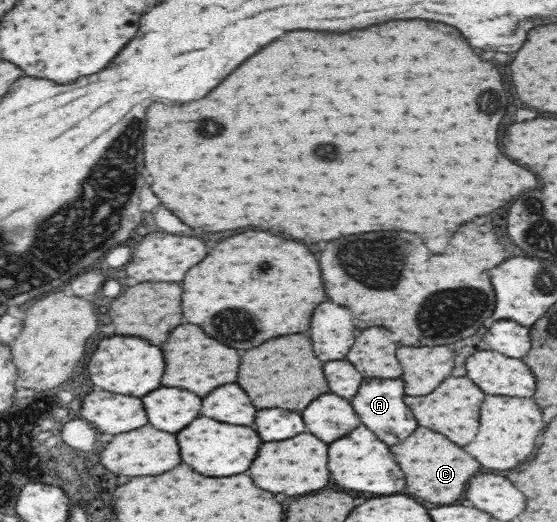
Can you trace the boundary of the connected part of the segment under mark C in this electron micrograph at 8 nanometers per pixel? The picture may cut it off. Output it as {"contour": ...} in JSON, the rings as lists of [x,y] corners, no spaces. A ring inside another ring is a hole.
{"contour":[[[416,429],[410,437],[406,437],[402,443],[390,447],[396,463],[402,467],[406,477],[406,493],[412,497],[418,497],[422,501],[434,503],[434,505],[452,505],[456,499],[462,497],[466,483],[474,477],[474,473],[480,469],[476,465],[476,459],[470,457],[464,449],[448,441],[444,435],[434,433],[430,429]]]}

